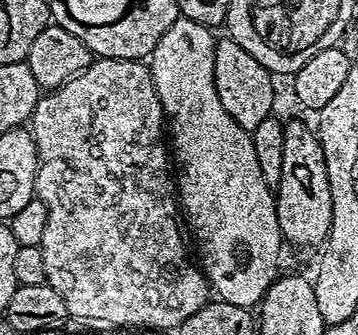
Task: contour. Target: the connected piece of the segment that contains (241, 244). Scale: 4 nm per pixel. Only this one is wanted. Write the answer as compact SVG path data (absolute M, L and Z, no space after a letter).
M179 16L175 24L171 24L167 32L163 32L159 44L155 44L147 65L171 135L179 206L183 211L184 221L187 226L189 221L189 226L201 245L199 265L205 271L212 293L220 301L246 308L256 307L269 285L279 276L277 261L281 258L283 239L279 232L277 200L267 180L263 180L263 172L259 172L259 159L255 157L252 133L231 120L215 88L214 31L195 20Z

